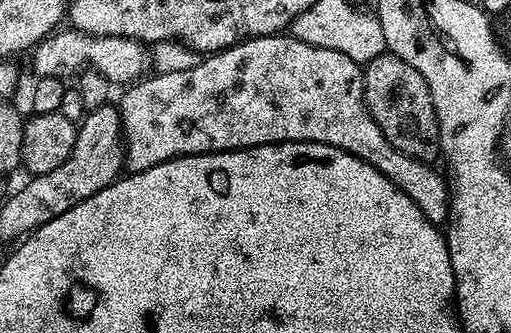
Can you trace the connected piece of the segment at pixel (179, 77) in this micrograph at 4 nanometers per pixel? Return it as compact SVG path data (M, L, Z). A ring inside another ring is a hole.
M272 33L269 37L250 37L240 41L237 45L230 46L228 49L220 50L219 53L207 54L196 67L191 67L189 70L170 71L169 73L153 72L151 75L127 86L121 93L124 94L121 95L120 101L118 100L118 108L120 110L120 126L124 128L124 163L128 173L141 173L158 163L173 161L175 157L197 157L199 153L229 153L231 149L277 145L283 141L313 141L330 147L338 147L342 151L373 165L379 173L386 175L386 179L390 179L390 183L394 183L406 195L410 195L410 199L414 199L418 211L422 211L422 215L426 215L426 219L430 219L432 225L440 227L448 220L450 185L445 174L441 170L439 173L435 169L437 167L435 164L419 161L402 151L398 151L392 146L390 139L386 139L386 135L382 135L378 123L374 123L374 119L364 102L364 70L361 62L350 59L350 55L342 55L342 51L330 51L326 47L314 47L310 43L302 43L291 35L278 33Z

